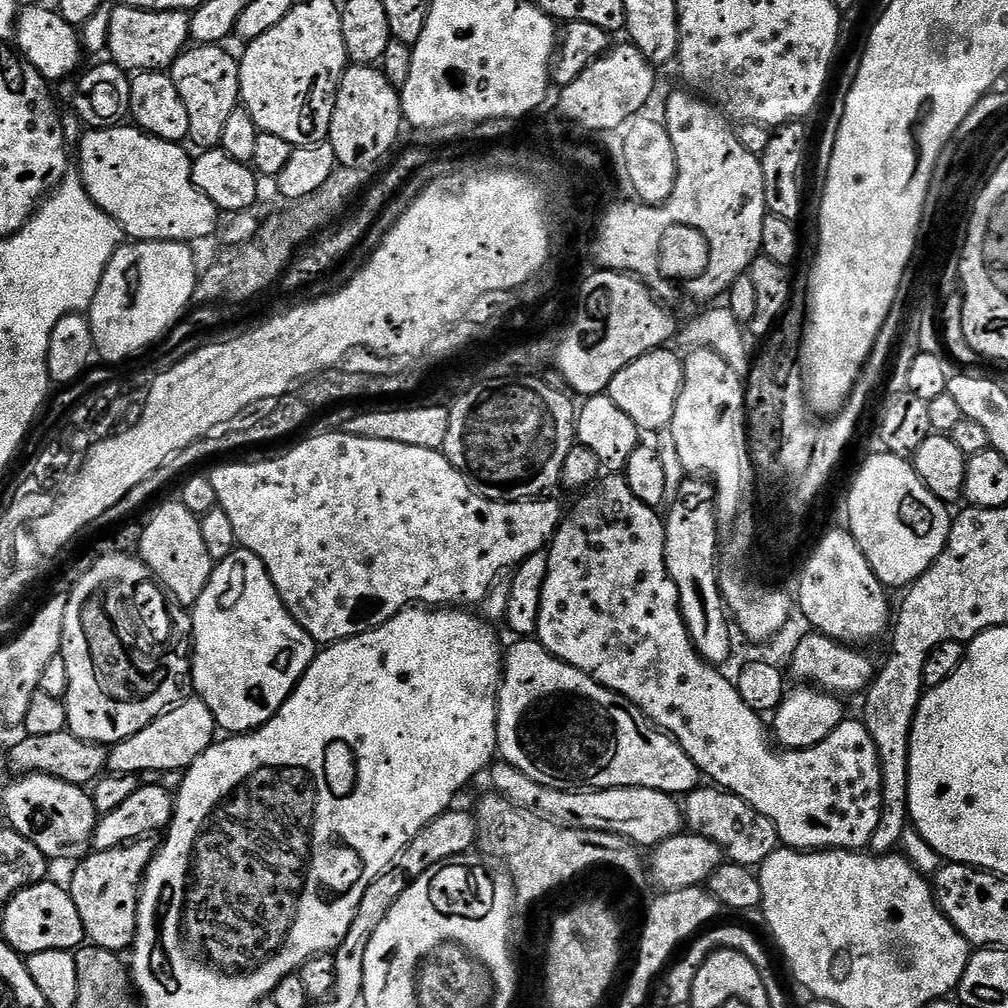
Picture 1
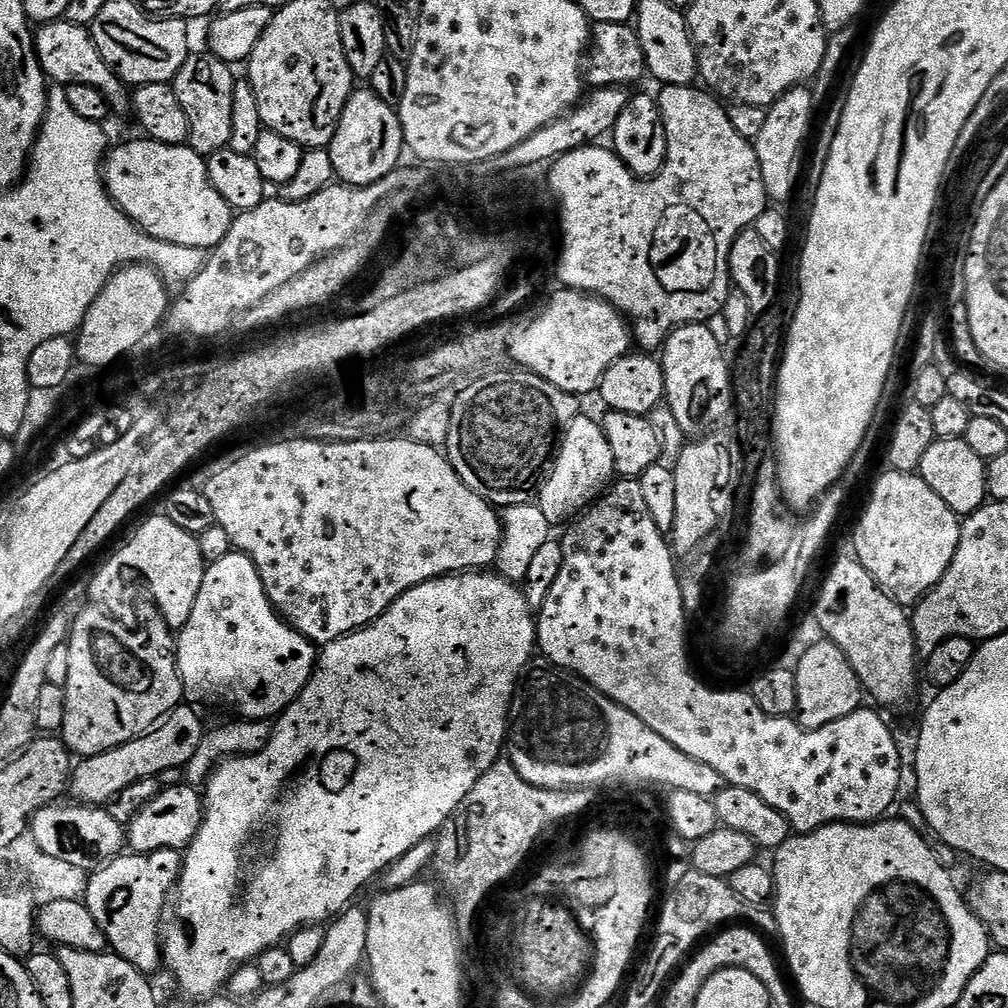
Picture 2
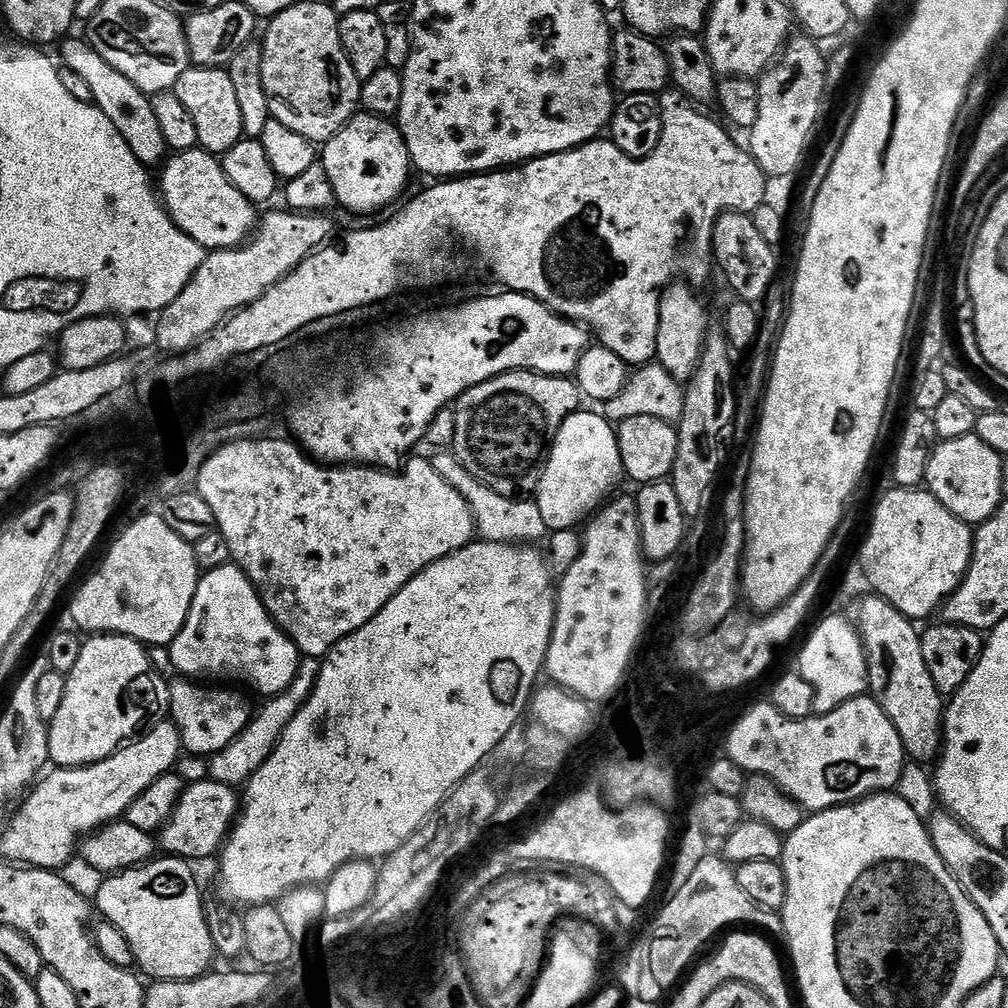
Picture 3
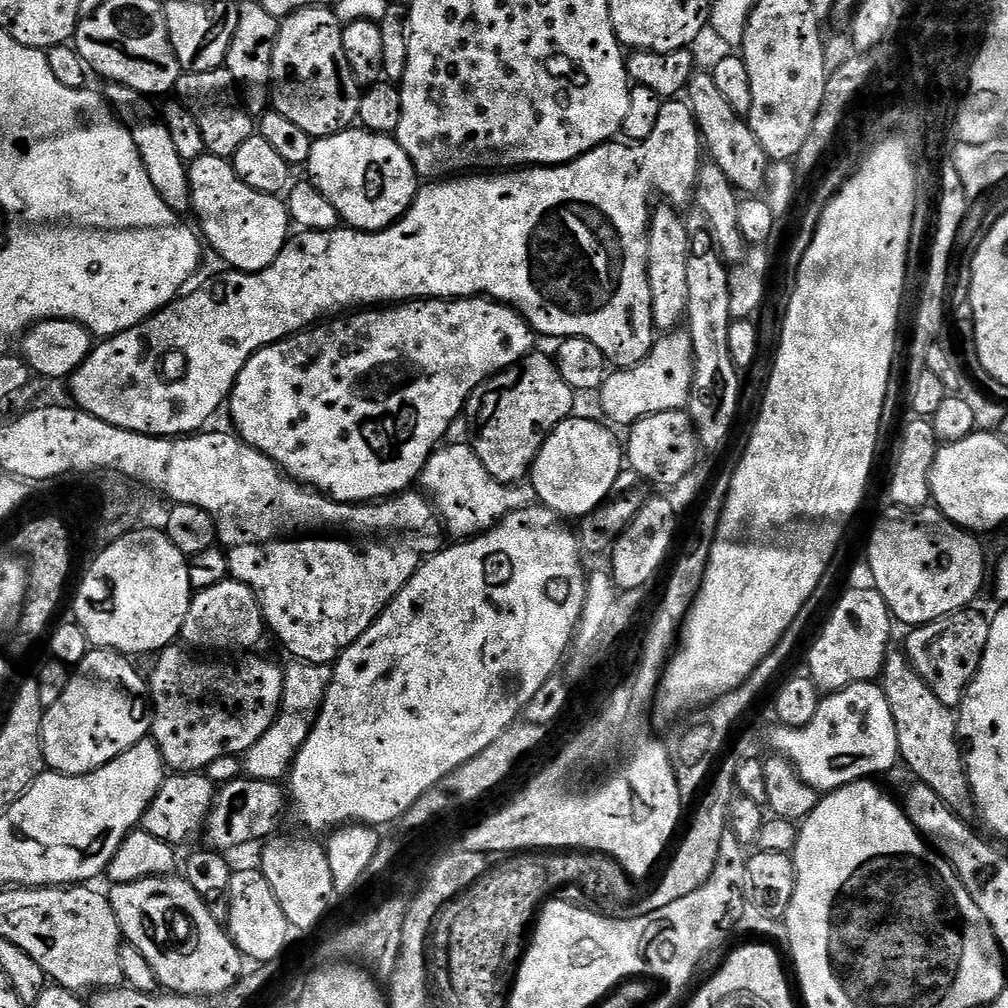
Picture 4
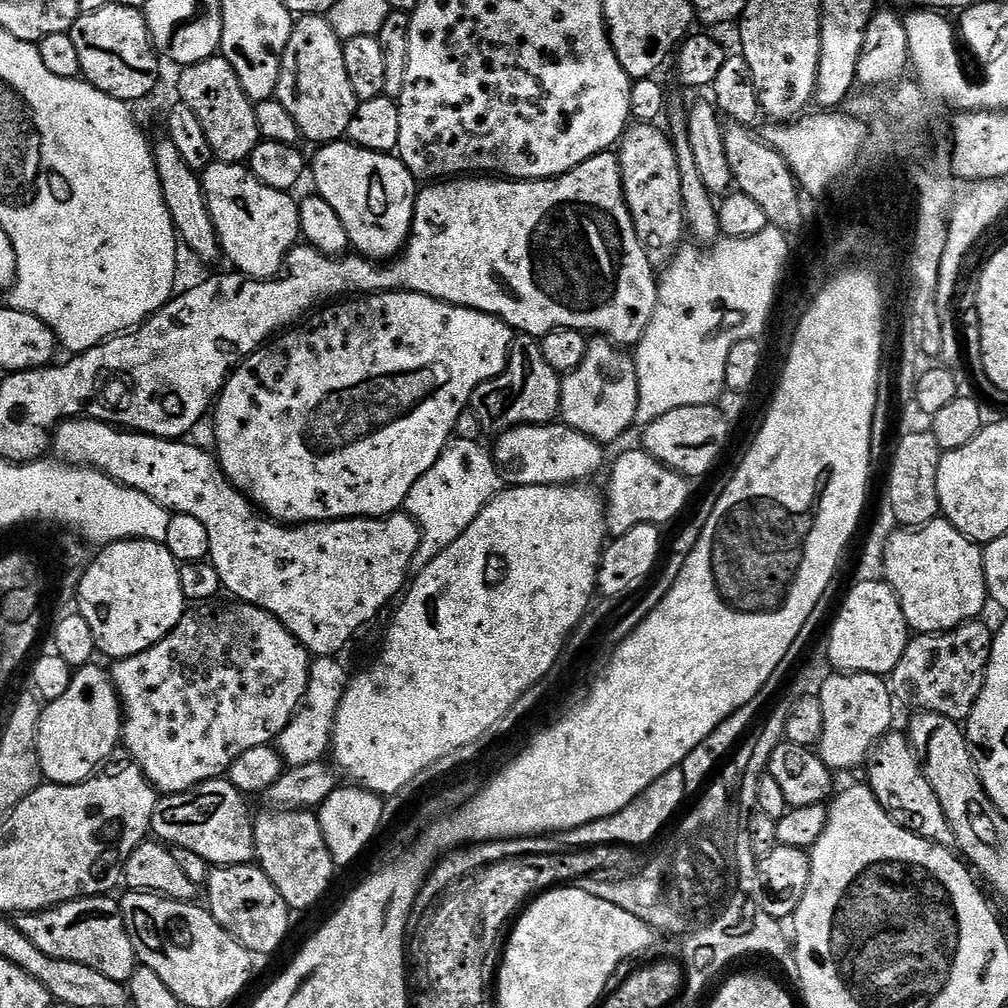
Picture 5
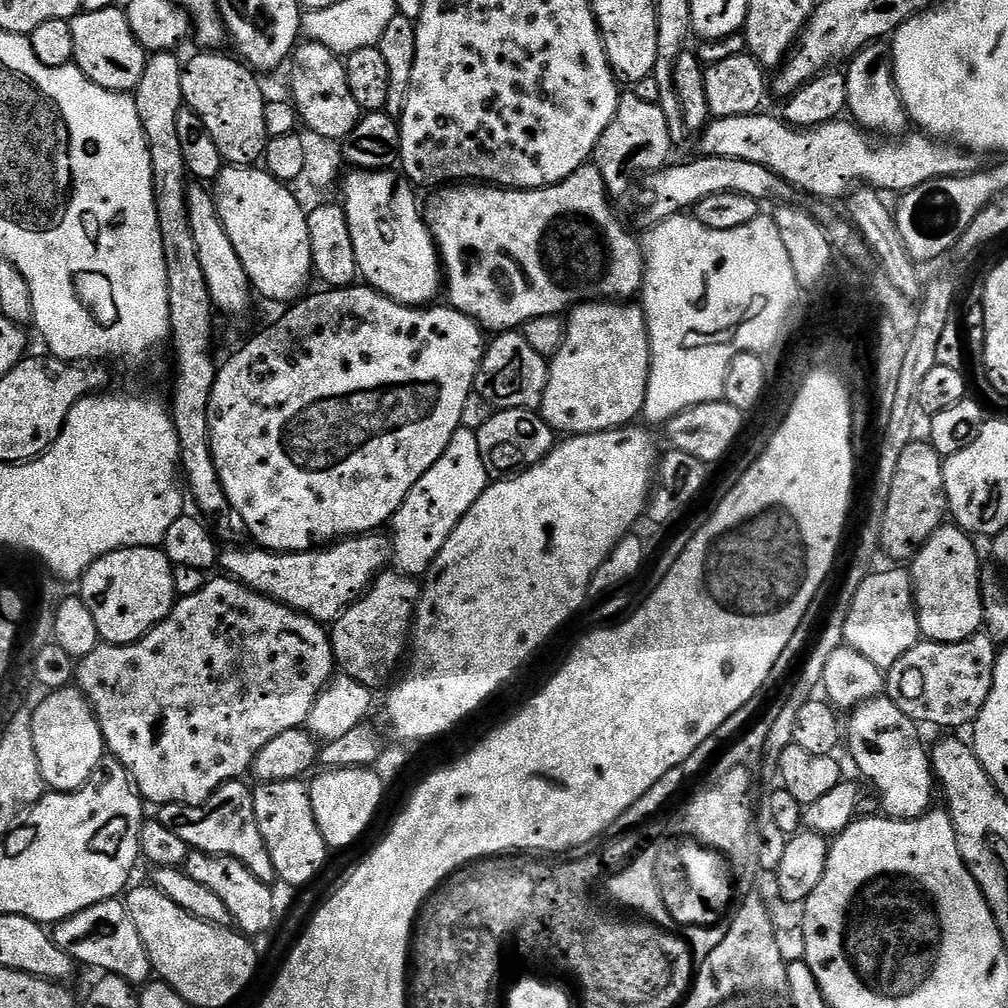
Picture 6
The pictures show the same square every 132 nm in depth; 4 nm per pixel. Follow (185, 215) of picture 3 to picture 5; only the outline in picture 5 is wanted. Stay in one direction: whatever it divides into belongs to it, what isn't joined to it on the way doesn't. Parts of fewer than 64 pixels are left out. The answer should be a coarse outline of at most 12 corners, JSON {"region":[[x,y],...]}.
{"region":[[214,162],[204,193],[233,269],[281,275],[300,206],[244,164]]}

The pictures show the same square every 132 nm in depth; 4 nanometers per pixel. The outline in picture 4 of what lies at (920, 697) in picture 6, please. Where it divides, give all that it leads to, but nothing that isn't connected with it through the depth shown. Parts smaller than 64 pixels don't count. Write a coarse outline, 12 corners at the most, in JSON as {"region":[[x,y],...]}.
{"region":[[969,606],[902,645],[951,709],[982,666],[989,617]]}

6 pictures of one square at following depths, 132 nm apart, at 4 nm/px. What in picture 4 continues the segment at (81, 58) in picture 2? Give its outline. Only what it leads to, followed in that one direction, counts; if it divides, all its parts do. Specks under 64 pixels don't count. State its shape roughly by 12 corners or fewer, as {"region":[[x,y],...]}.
{"region":[[109,83],[106,99],[177,214],[192,206],[188,164],[149,97]]}

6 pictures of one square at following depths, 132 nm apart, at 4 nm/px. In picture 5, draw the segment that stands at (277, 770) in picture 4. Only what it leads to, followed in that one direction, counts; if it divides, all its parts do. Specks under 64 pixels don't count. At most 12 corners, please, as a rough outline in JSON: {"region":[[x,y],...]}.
{"region":[[335,656],[308,665],[306,694],[280,731],[289,768],[329,755],[350,672]]}

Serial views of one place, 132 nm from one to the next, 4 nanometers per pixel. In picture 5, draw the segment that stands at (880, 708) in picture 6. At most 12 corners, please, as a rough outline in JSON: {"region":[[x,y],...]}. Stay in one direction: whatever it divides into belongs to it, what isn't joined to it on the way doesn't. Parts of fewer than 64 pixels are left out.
{"region":[[890,730],[866,761],[888,815],[933,844],[956,835],[911,739]]}

